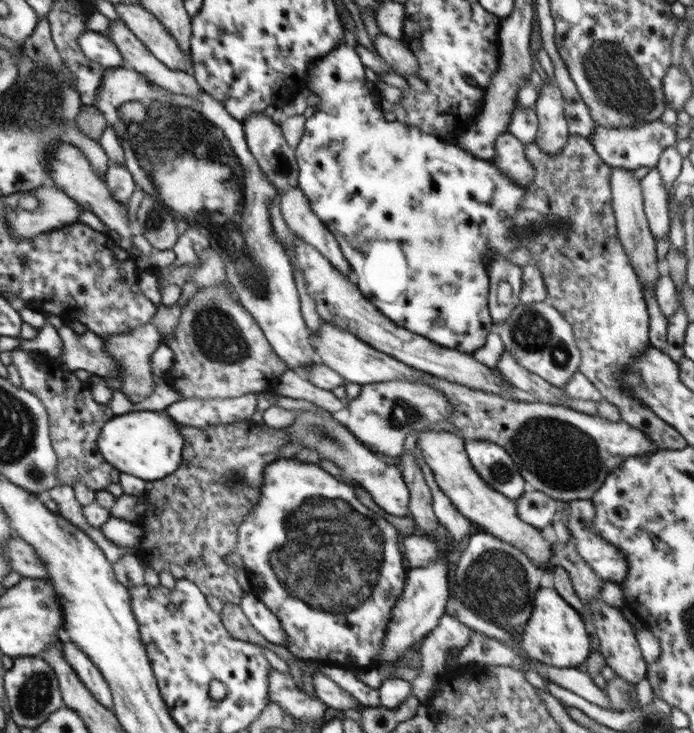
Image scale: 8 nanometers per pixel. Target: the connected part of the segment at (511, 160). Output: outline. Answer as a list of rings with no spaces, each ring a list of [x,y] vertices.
[[[512,133],[501,134],[494,141],[494,156],[491,160],[512,183],[526,188],[535,177],[535,170],[525,155],[525,145]]]

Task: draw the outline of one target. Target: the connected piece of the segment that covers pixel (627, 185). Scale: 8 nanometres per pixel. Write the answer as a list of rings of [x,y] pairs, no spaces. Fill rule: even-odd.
[[[611,167],[611,196],[612,208],[615,214],[617,224],[618,239],[624,247],[624,253],[628,257],[628,263],[638,275],[640,284],[647,288],[649,292],[654,292],[655,286],[660,276],[660,270],[657,266],[657,246],[654,236],[652,236],[643,210],[643,195],[641,181],[636,180],[633,176],[633,170],[627,168]]]

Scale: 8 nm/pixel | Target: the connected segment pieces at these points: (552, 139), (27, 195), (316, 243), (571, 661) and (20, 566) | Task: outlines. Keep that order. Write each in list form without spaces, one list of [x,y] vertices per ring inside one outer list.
[[[555,81],[553,83],[544,82],[535,104],[539,120],[535,143],[547,155],[555,155],[560,152],[568,140],[569,130],[563,113],[563,104],[561,90]]]
[[[45,184],[38,189],[16,192],[3,198],[7,204],[8,229],[12,230],[16,239],[30,239],[41,233],[58,230],[65,225],[80,223],[79,216],[84,211],[79,202],[68,197],[63,189],[50,184]]]
[[[299,186],[290,188],[281,195],[280,211],[291,233],[316,248],[338,272],[353,279],[354,274],[343,256],[339,242],[312,212],[312,207]]]
[[[540,588],[535,594],[532,614],[523,625],[520,647],[534,661],[556,668],[578,668],[591,653],[586,622],[553,588]]]
[[[20,537],[7,540],[6,555],[14,572],[26,578],[47,578],[47,570],[35,550]]]

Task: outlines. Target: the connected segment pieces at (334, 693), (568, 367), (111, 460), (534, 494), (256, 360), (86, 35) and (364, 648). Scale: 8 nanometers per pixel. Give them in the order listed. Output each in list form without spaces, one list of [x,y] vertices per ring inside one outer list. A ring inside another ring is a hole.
[[[319,671],[316,674],[312,674],[312,682],[316,690],[316,696],[322,700],[329,708],[344,710],[354,710],[360,712],[360,708],[364,706],[360,705],[350,692],[344,688],[336,685],[329,677],[321,674]]]
[[[542,302],[520,303],[504,322],[495,324],[504,348],[530,372],[558,388],[564,388],[579,370],[581,352],[574,341],[572,326],[552,305]]]
[[[131,411],[114,415],[101,428],[97,445],[108,464],[145,481],[163,479],[173,474],[182,464],[184,439],[179,425],[162,411]]]
[[[539,490],[522,493],[515,503],[518,516],[540,530],[554,520],[556,500]]]
[[[228,287],[200,288],[189,299],[183,308],[178,325],[172,337],[164,340],[174,353],[174,364],[167,372],[164,380],[183,397],[196,398],[236,398],[248,393],[264,393],[273,390],[278,378],[287,371],[289,366],[274,352],[273,346],[266,340],[254,318],[239,303],[239,299],[231,295]]]
[[[87,30],[80,36],[80,45],[84,56],[87,56],[88,60],[101,64],[102,67],[126,66],[121,52],[117,50],[115,44],[105,34]]]
[[[277,458],[264,468],[259,501],[237,528],[236,550],[244,562],[250,593],[278,617],[288,635],[284,649],[301,659],[370,666],[383,647],[392,609],[404,593],[406,570],[398,548],[399,532],[360,503],[355,491],[317,464]]]

